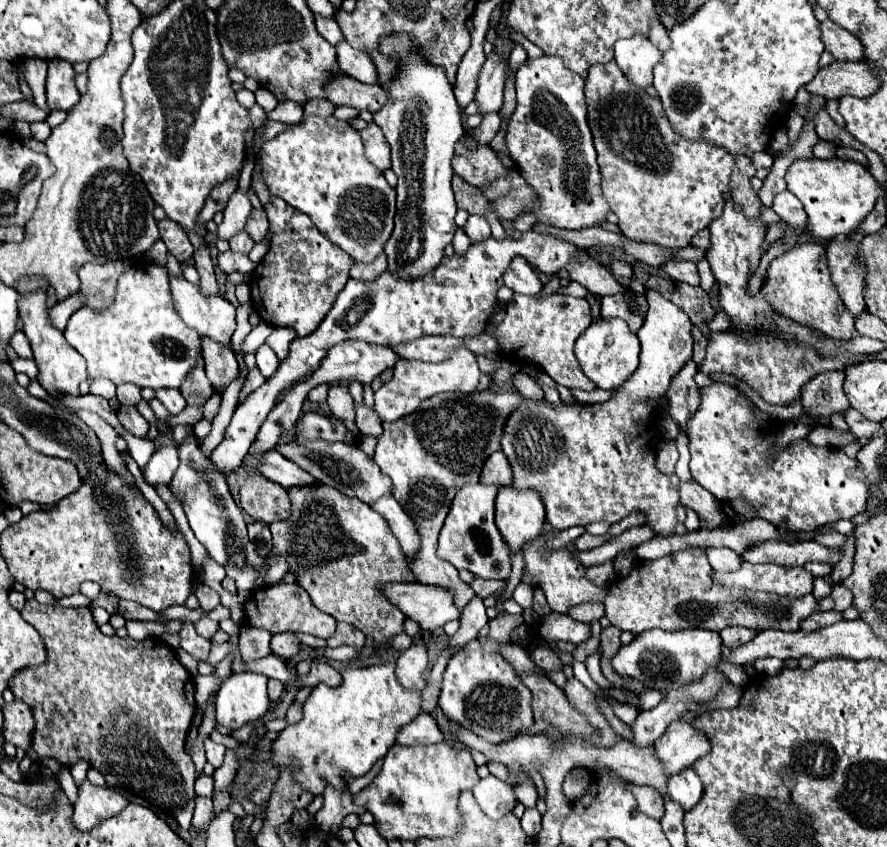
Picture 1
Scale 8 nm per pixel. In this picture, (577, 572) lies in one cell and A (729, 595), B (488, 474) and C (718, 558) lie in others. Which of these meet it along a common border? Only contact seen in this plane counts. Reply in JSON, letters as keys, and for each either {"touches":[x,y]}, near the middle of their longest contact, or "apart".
{"A":{"touches":[607,595]},"B":"apart","C":"apart"}

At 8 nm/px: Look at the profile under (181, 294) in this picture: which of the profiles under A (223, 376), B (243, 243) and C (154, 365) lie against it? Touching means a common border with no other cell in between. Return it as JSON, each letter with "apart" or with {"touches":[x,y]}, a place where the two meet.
{"A":{"touches":[215,341]},"B":"apart","C":{"touches":[178,312]}}

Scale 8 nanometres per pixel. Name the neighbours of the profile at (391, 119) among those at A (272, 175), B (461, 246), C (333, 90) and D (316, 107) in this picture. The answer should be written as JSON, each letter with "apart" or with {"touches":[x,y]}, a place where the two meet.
{"A":{"touches":[393,219]},"B":{"touches":[454,234]},"C":{"touches":[386,102]},"D":"apart"}

